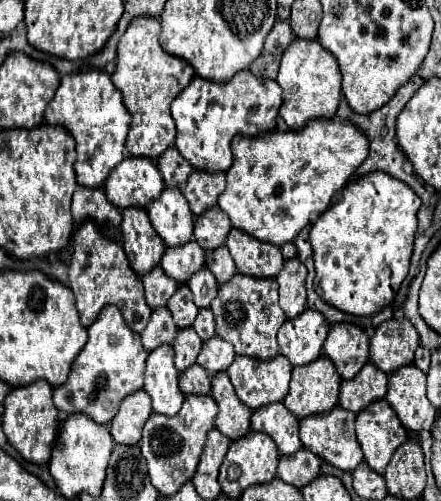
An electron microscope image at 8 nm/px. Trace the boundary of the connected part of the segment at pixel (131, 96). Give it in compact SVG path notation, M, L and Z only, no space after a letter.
M135 17L117 45L117 67L111 79L123 93L123 103L133 117L125 141L125 147L133 157L157 159L167 147L175 143L175 121L171 117L169 105L195 77L195 71L187 61L181 57L171 57L161 49L159 33L159 19Z

